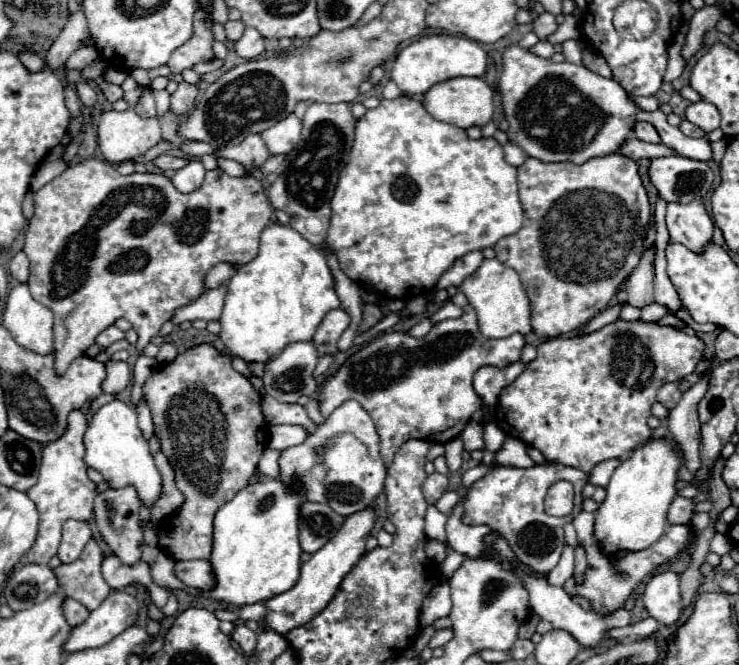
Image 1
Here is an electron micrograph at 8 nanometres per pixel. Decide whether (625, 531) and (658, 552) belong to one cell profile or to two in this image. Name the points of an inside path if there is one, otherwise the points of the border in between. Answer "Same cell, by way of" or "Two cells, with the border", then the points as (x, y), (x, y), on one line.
Two cells, with the border (609, 554), (616, 553), (616, 550), (640, 551), (641, 549), (647, 549), (647, 547), (650, 547), (663, 537), (670, 527)

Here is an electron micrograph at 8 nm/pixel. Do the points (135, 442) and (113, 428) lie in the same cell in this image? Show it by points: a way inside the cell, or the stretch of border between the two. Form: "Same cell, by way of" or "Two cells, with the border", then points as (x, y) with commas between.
Same cell, by way of (122, 442)

